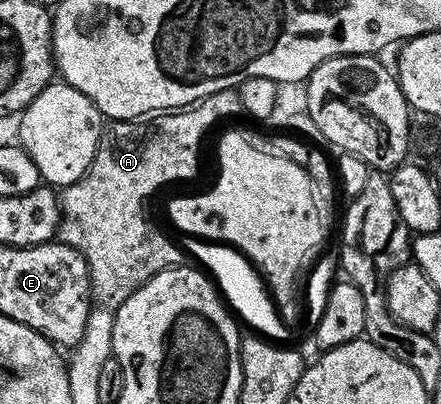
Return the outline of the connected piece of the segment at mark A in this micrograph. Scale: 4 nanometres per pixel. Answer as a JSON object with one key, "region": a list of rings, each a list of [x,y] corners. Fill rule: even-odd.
{"region":[[[230,89],[211,93],[206,99],[168,113],[154,113],[140,119],[118,119],[104,128],[101,143],[95,157],[83,177],[70,187],[64,188],[59,195],[59,239],[78,251],[89,266],[89,286],[91,295],[100,306],[116,309],[131,297],[151,277],[169,267],[186,262],[185,255],[164,235],[149,224],[145,216],[145,198],[156,193],[168,183],[189,179],[197,171],[201,159],[201,142],[205,134],[220,119],[241,111],[241,97],[236,90]]]}

